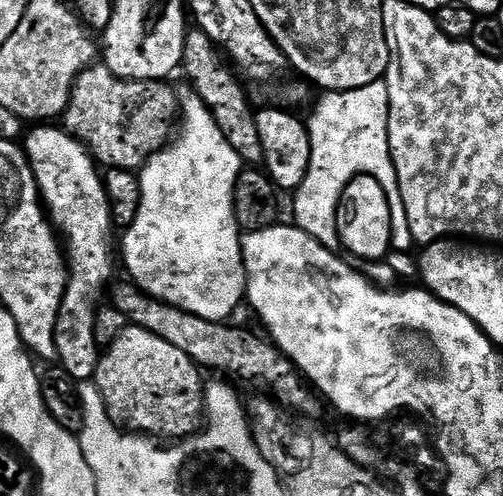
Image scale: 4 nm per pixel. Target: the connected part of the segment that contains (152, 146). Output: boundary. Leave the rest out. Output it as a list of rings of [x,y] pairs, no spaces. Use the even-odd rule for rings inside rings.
[[[104,63],[89,65],[76,79],[65,113],[60,118],[61,128],[75,137],[99,166],[112,169],[141,170],[160,150],[170,144],[180,121],[180,97],[165,80],[129,81],[108,71]]]

